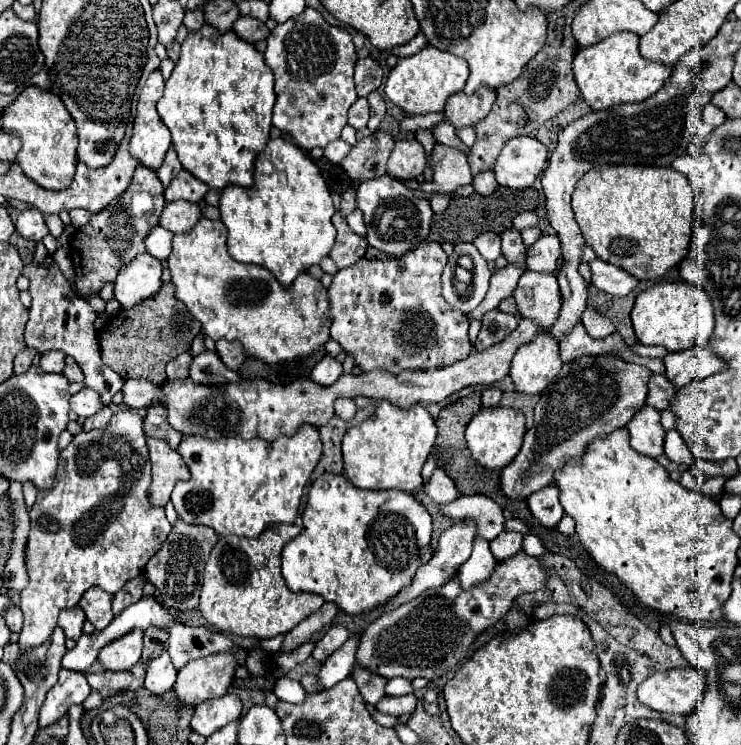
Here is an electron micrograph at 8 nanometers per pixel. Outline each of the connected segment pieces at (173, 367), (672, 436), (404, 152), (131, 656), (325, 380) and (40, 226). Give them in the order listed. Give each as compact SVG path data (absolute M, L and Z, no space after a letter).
M183 352L177 358L173 358L167 364L167 380L175 382L175 380L189 380L189 366L193 362L191 352Z
M669 430L665 436L665 454L677 462L677 464L693 464L695 456L689 450L687 442L681 438L681 434L677 430Z
M397 140L387 162L387 174L399 180L413 180L423 174L425 150L417 140Z
M133 630L127 636L103 646L99 650L97 660L109 672L125 672L125 670L131 670L131 666L139 662L141 648L143 648L143 632Z
M325 356L321 362L315 364L315 368L311 370L311 380L321 384L321 386L331 386L339 376L343 374L341 362L337 362L331 356Z
M39 210L19 212L15 226L17 226L17 234L19 236L23 236L27 240L35 240L35 242L43 240L49 234L47 224L45 224L45 220L43 220L43 216L41 216Z

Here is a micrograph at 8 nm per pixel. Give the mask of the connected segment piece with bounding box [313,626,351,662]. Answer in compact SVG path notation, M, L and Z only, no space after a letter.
M331 626L325 636L315 644L315 650L313 650L313 658L317 662L325 662L335 650L339 650L347 638L349 638L349 630L345 626Z

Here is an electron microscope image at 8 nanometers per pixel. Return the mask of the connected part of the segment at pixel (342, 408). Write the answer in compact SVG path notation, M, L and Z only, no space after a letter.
M339 398L335 400L335 416L341 418L343 422L349 422L357 412L357 406L351 398Z

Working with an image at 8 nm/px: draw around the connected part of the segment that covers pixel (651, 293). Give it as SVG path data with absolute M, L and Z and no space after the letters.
M661 282L643 290L631 312L635 336L641 344L663 346L669 352L687 350L693 346L709 346L715 330L715 310L711 298L689 282Z

